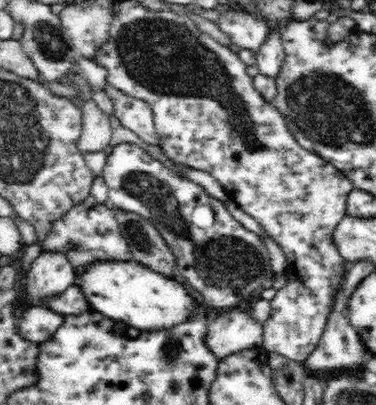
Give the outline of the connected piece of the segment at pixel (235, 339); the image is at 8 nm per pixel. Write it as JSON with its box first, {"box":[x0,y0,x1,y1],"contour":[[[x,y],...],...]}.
{"box":[206,306,263,361],"contour":[[[235,306],[211,321],[206,335],[217,361],[235,351],[262,345],[263,325],[251,312]]]}

